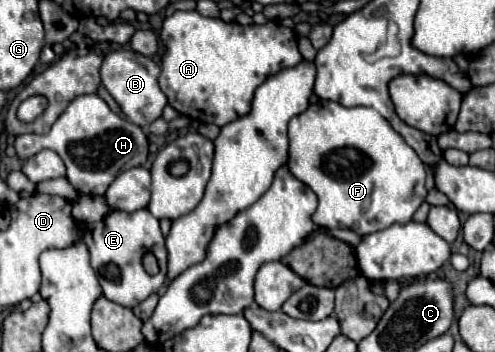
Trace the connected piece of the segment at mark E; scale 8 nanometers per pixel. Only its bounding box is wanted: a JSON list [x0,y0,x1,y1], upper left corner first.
[83,209,167,307]

